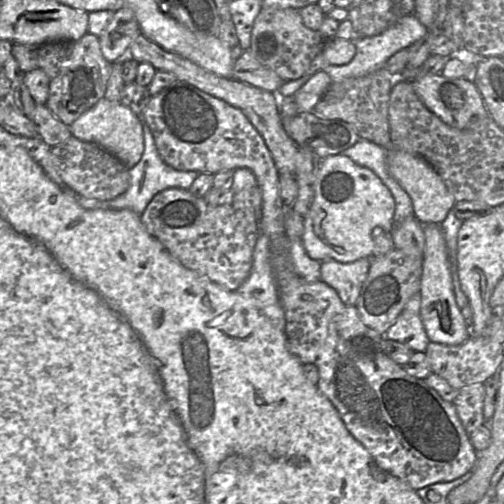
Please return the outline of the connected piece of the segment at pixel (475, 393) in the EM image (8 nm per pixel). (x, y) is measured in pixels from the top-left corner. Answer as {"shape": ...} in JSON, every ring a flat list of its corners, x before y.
{"shape":[[485,382,465,386,459,390,459,394,453,401,457,414,468,435,483,423,486,423,483,416,484,384]]}

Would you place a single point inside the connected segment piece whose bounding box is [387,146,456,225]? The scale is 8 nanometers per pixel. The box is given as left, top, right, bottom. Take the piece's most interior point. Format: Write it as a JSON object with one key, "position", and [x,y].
{"position":[432,200]}

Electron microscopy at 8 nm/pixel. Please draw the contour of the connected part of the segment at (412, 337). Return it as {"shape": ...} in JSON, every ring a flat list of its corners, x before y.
{"shape":[[415,294,406,303,395,323,384,334,386,340,405,344,415,352,425,352,431,341,420,317,420,306,420,294]]}

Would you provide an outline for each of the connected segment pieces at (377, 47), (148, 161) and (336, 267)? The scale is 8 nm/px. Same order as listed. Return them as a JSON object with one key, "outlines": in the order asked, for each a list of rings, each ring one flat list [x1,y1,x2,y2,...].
{"outlines":[[[413,14,406,15,399,18,394,24,379,35,355,40,356,53,354,58,348,64,341,66,327,65,323,71,330,76,332,82,340,82,347,78,363,77,374,73,379,69,382,69,385,63,397,52,412,46,424,38,428,31,429,30,422,25]],[[142,121,143,139,144,139,144,151,140,161,132,168,129,169,130,174,130,186,122,195,106,201,100,201,97,199,87,199,84,197,78,197,79,204,86,209,129,209,139,215,143,213,145,208,149,205,152,198,164,191,167,188,190,188,193,181,197,178,199,173,197,171,182,171,172,168,167,165,160,157,154,137,148,127,148,125]],[[366,257,351,263,335,260,321,262,321,281,338,293,342,302,355,306,368,276,372,258]]]}

